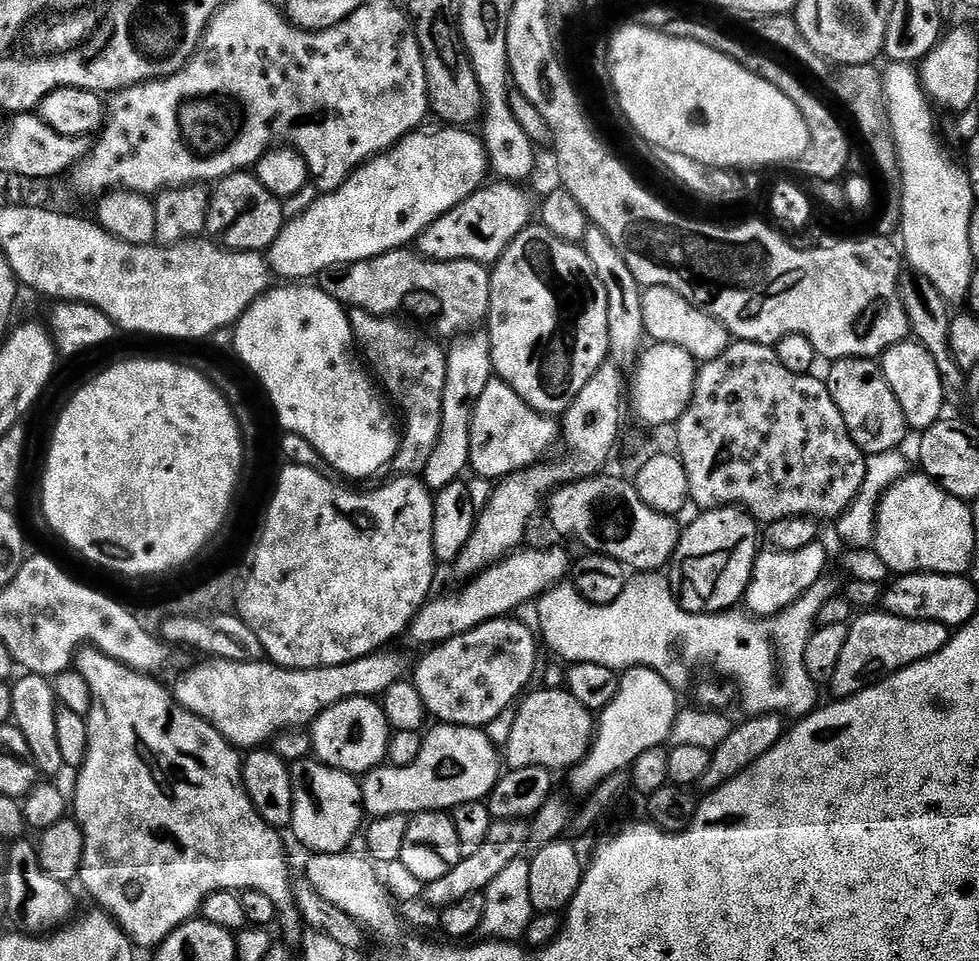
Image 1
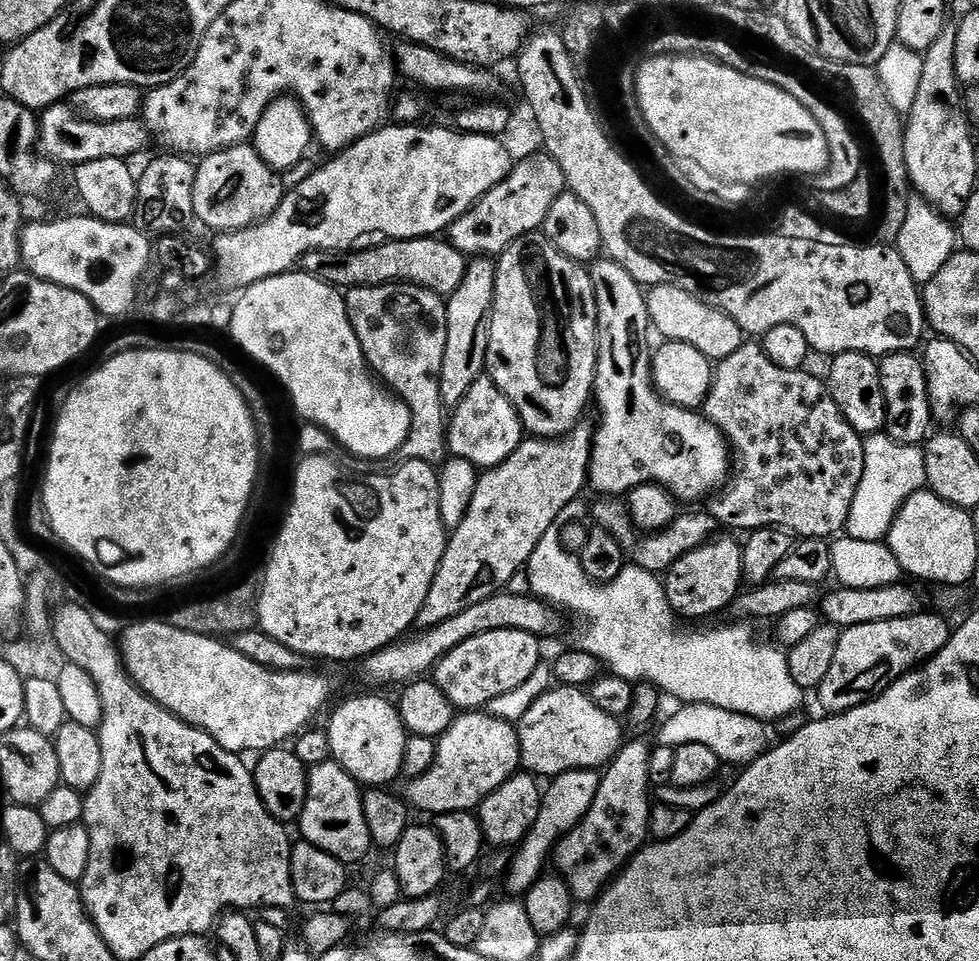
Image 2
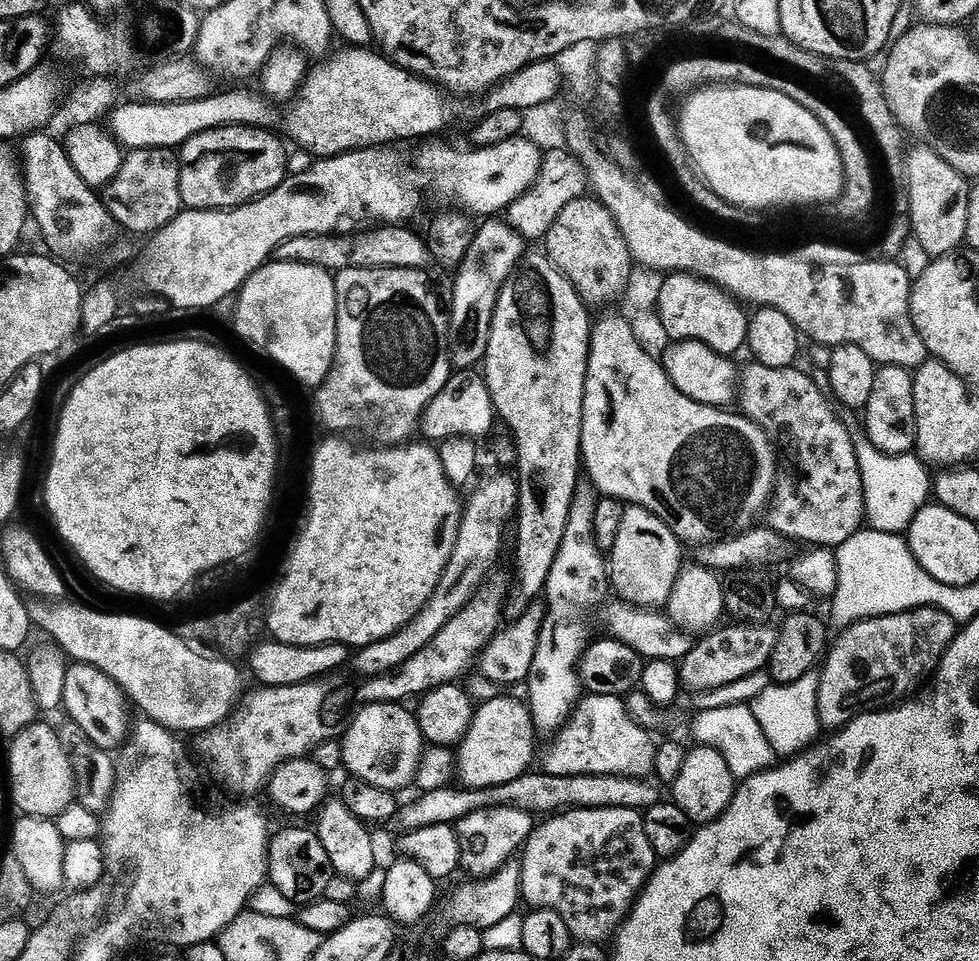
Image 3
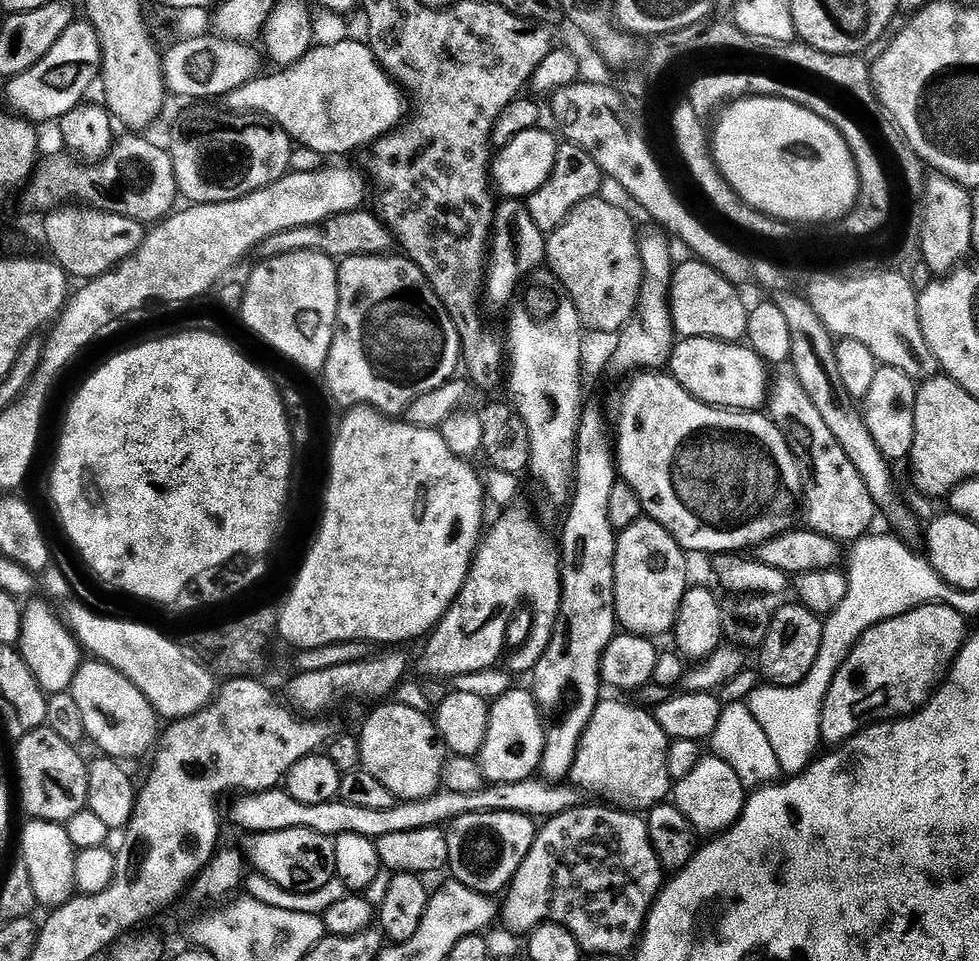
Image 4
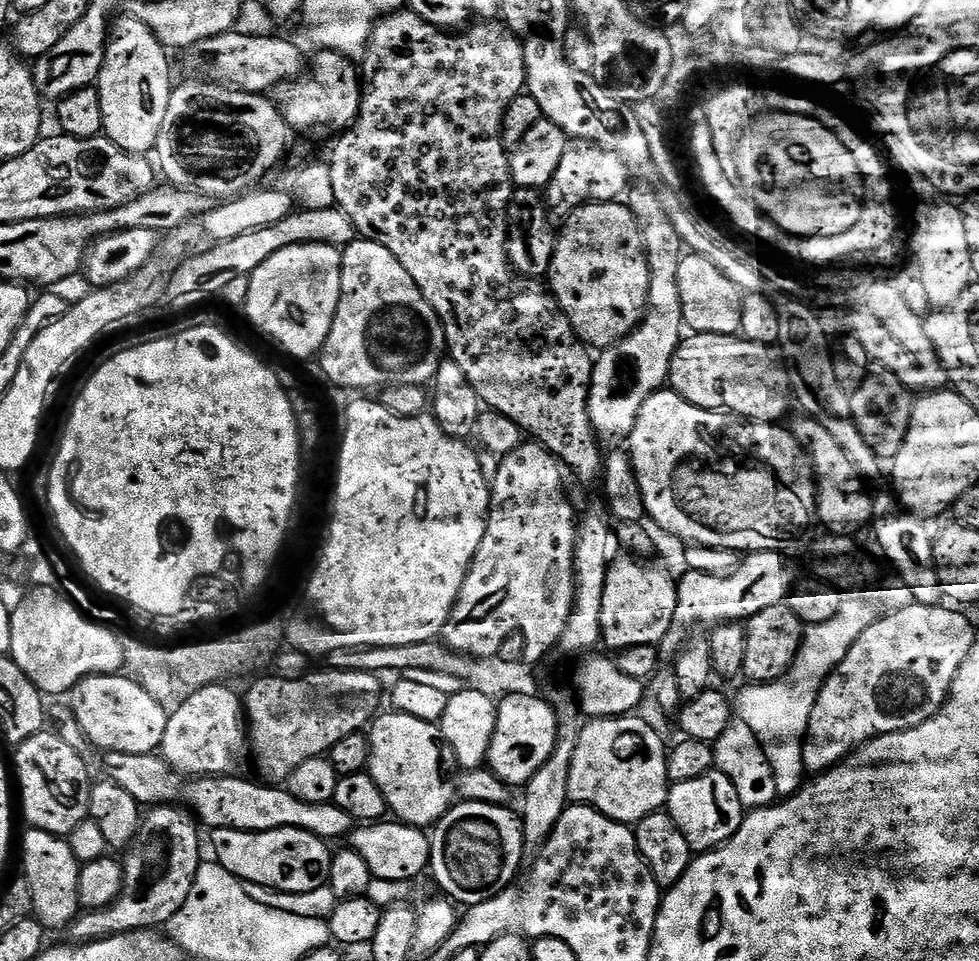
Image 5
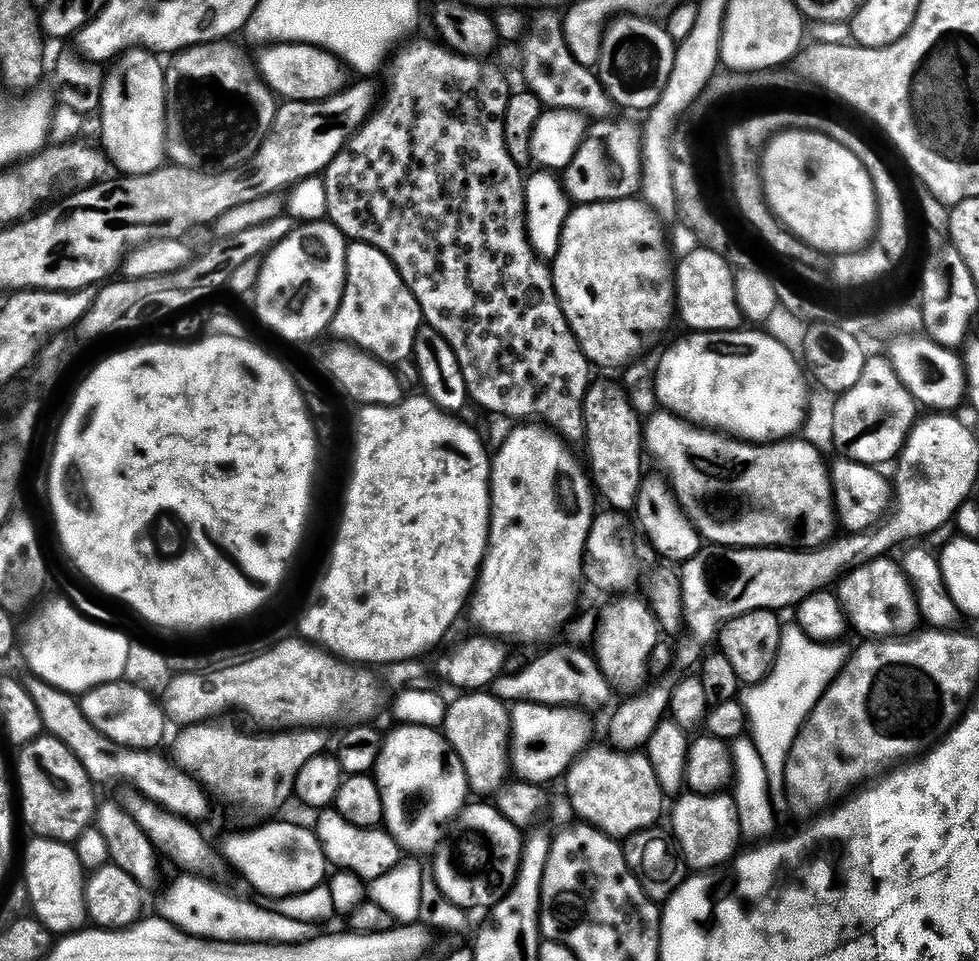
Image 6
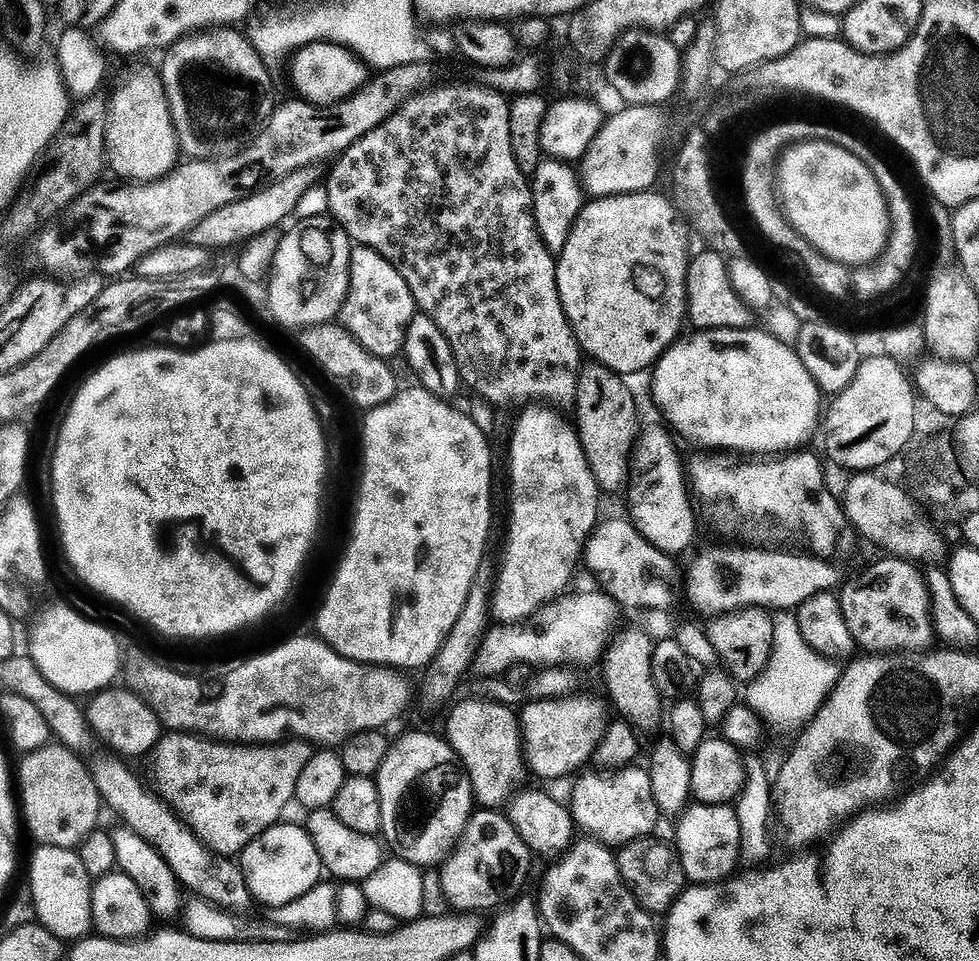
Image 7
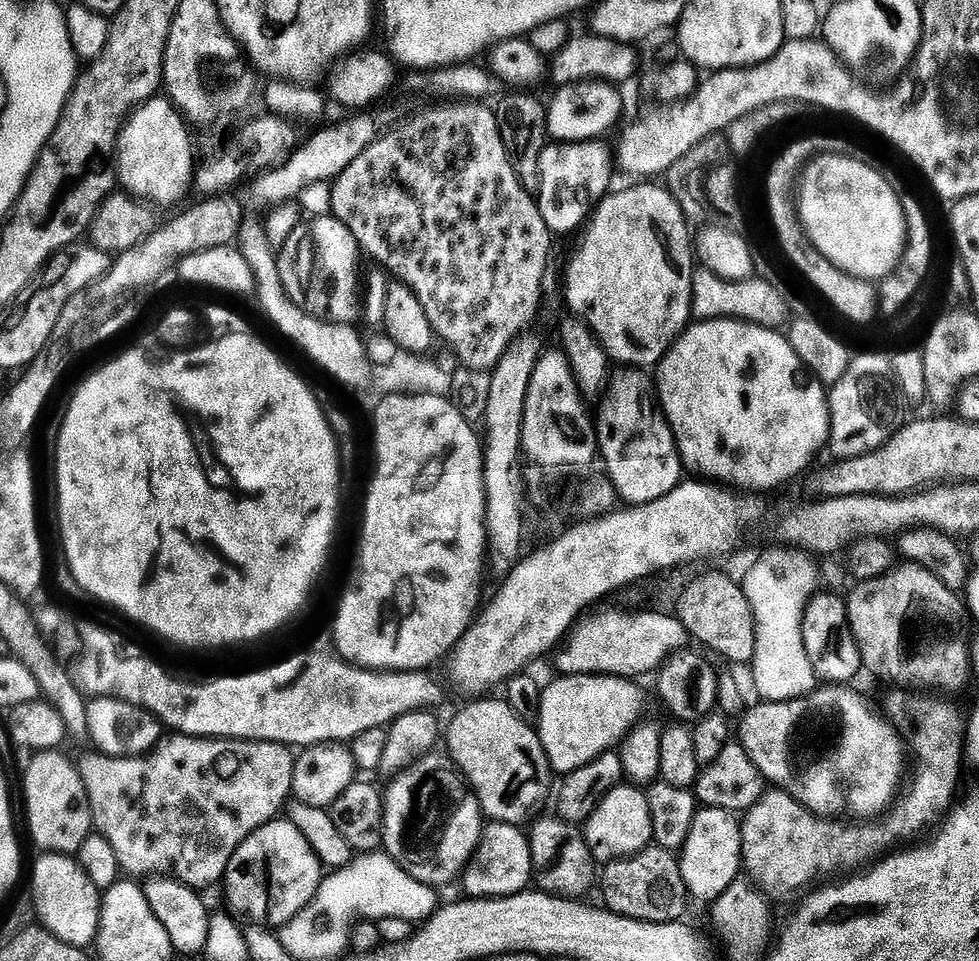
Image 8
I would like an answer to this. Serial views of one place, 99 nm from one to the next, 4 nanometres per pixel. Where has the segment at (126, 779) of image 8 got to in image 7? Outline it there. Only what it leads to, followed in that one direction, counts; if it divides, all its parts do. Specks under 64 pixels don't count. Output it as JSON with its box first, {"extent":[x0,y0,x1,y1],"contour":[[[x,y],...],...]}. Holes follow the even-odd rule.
{"extent":[154,732,313,858],"contour":[[[172,732],[154,749],[156,768],[160,771],[154,788],[160,800],[174,809],[176,816],[208,849],[236,858],[267,828],[281,823],[280,815],[296,799],[298,774],[302,774],[302,766],[313,755],[307,743],[293,739],[249,746]]]}

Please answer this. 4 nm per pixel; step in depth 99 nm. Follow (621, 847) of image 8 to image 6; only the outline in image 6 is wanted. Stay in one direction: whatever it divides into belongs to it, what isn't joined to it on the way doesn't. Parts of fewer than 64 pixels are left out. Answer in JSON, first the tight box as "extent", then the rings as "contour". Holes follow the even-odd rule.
{"extent":[566,746,666,838],"contour":[[[611,746],[605,748],[589,747],[587,751],[572,763],[566,773],[568,780],[568,800],[583,823],[600,828],[608,836],[627,838],[636,832],[645,832],[648,828],[661,823],[660,815],[664,812],[666,797],[654,772],[654,766],[647,754],[640,750],[617,750]]]}

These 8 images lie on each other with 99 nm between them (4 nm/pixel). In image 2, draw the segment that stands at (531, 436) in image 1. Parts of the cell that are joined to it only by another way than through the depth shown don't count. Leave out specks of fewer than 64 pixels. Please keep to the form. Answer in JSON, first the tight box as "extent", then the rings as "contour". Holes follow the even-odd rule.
{"extent":[447,374,524,468],"contour":[[[483,374],[453,409],[447,423],[447,449],[456,458],[466,459],[477,468],[496,468],[517,449],[524,439],[523,424],[516,407],[510,403],[492,377]]]}

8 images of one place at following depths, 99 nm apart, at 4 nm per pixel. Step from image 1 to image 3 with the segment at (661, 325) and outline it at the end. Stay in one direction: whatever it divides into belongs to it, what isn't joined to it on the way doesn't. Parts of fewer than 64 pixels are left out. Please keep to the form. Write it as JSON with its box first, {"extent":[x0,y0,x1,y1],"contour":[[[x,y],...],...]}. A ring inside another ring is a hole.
{"extent":[659,272,749,358],"contour":[[[677,272],[664,277],[659,313],[662,326],[672,342],[693,340],[710,346],[718,354],[729,358],[735,357],[739,348],[748,343],[749,313],[742,307],[741,301],[727,292],[713,286],[707,280],[690,276],[687,272]]]}

